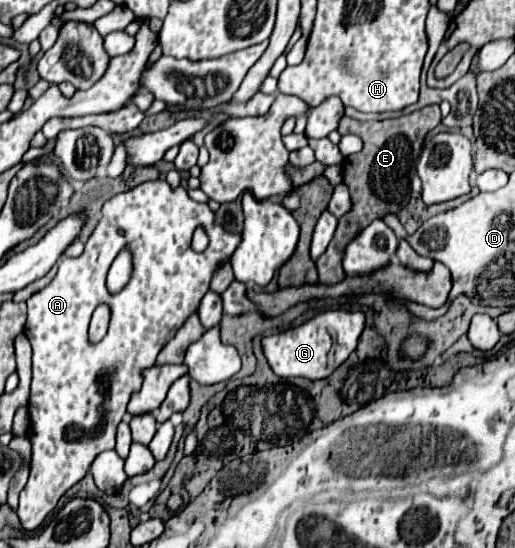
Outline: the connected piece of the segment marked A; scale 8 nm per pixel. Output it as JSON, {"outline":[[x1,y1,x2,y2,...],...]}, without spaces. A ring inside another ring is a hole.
{"outline":[[149,180,149,182,143,182,127,192,121,192,121,194,115,194,113,198,109,198,103,208,101,208,101,220,99,224,95,226,93,234,89,236,89,240,85,242,85,250,81,256,77,258,67,258,65,254,61,256,59,260,59,270,55,274,55,278,39,292,35,292,29,300,27,300,27,322,25,322,25,336,29,338,31,346,33,346,33,380,31,380,31,396,29,396,29,404,27,404,27,410,29,410,29,442,31,442,31,476,25,484,25,488,21,490,19,494,19,508,17,508,17,514,21,518,21,524,25,530,35,530,43,518,57,506,59,498,73,486,77,484,89,470,93,458,97,454,101,454,103,450,113,450,115,448,115,432,117,432,117,426,123,418,123,414,127,412,127,402,131,398,131,392,139,390,141,388,141,370,143,368,149,368,153,366,157,354,161,352,161,348,175,336,177,328,183,326,183,322,187,320,189,314,193,314,195,310,199,310,199,304,201,304,201,298,205,296,205,292,209,290,209,282,211,282,211,276,213,272,217,270,217,266,225,260,225,258,231,258,233,250,237,248,241,236,239,234,231,234,227,232,223,226,215,226,215,214,209,210,207,204,199,204,195,200,191,200,187,196,187,188,179,186,179,188,171,188,169,182,165,180],[201,226,209,238,209,246,203,250,203,252,195,252,191,248,191,238,193,238,193,232,195,228],[123,248,129,248,131,254,133,254,133,278,129,278,129,286,125,286,125,290,117,292,117,294,111,294,107,290,107,284,105,284,105,278,107,278,107,272,109,272,109,266,113,264,115,256,123,250],[99,304,109,304,111,306,111,322,109,322,109,332,105,334,105,338,99,342,99,344,91,344,89,338,87,338,87,328,89,328,89,320,91,320,91,314,93,310,99,306]]}

